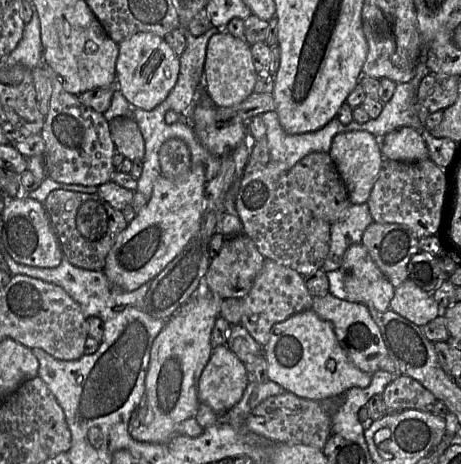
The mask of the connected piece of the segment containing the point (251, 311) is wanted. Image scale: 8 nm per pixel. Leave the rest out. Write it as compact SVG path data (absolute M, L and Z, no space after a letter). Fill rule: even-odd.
M265 259L250 292L241 299L244 326L251 336L265 346L270 340L272 328L296 313L311 309L315 298L308 291L303 275L273 260Z

